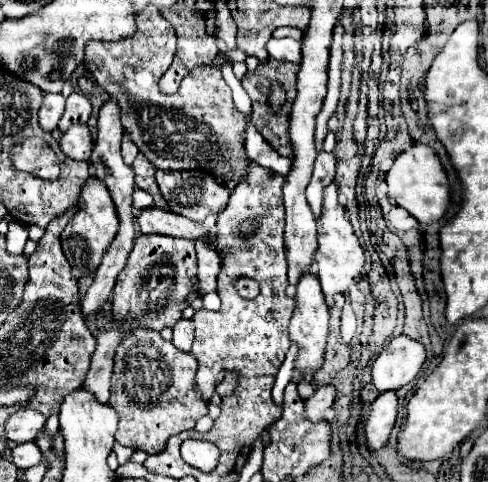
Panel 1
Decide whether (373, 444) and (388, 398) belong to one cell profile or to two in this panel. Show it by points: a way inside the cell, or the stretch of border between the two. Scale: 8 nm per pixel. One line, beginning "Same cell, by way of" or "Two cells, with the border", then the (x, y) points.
Same cell, by way of (379, 421)

